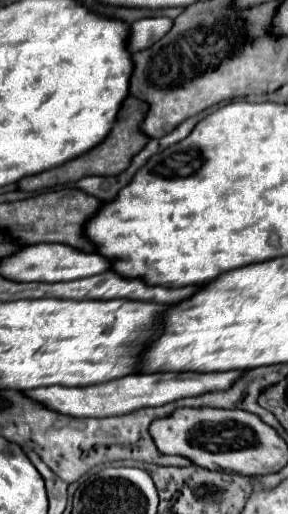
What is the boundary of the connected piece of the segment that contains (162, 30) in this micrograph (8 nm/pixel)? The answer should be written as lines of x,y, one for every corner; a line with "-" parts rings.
155,17
155,19
141,19
129,25
129,39
127,39
127,51
137,53
143,49
149,49
155,41
159,41
169,29
173,21
167,17

